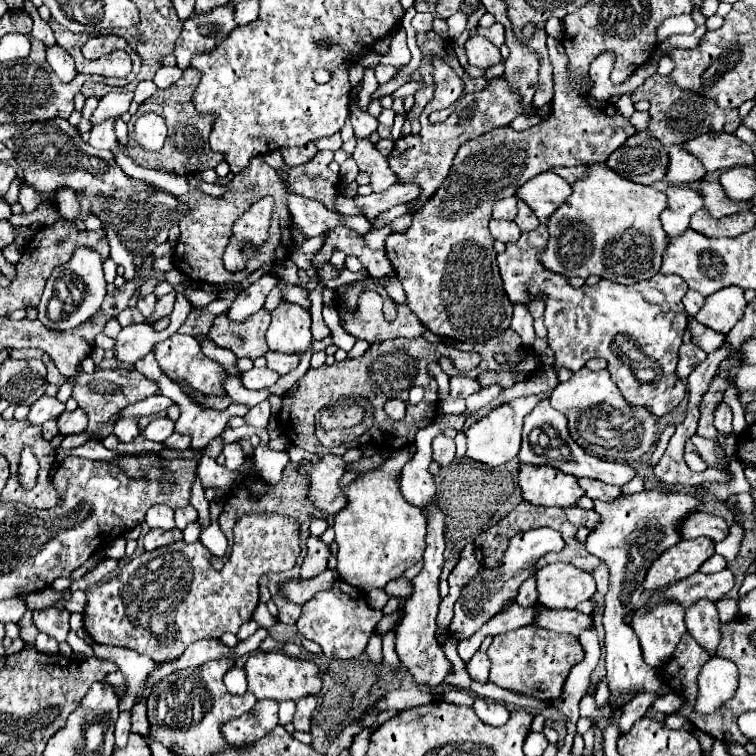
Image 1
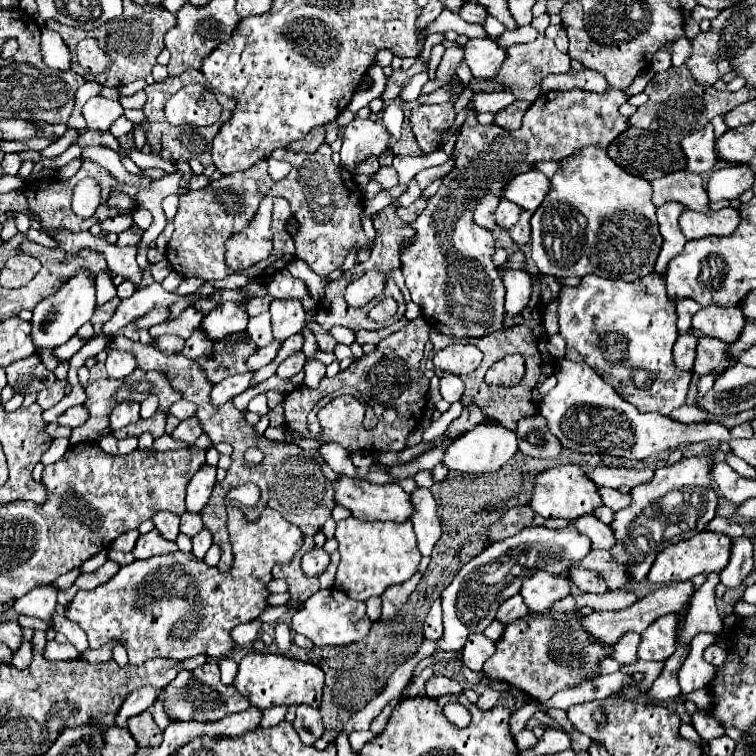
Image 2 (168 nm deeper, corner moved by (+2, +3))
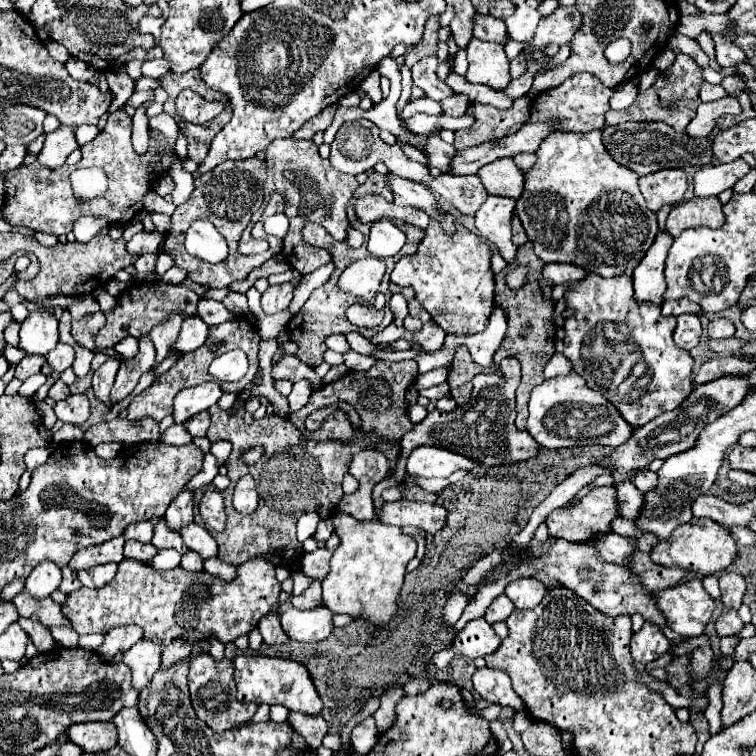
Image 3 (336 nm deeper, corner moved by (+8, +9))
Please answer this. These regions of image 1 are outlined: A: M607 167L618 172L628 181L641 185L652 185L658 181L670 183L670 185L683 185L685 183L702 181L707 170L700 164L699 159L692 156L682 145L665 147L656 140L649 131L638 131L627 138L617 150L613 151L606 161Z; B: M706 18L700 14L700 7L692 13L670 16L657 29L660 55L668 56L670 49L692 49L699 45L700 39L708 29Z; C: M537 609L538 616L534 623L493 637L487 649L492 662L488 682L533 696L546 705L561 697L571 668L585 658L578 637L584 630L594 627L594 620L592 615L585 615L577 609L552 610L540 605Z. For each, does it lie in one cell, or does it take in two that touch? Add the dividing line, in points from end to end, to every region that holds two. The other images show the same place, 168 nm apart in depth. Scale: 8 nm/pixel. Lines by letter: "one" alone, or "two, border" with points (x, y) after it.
A: two, border (669, 148), (667, 151), (669, 160), (662, 180)
B: two, border (692, 13), (691, 17), (695, 26), (691, 32), (668, 35), (658, 43)
C: two, border (533, 623), (553, 631), (571, 633), (577, 637)

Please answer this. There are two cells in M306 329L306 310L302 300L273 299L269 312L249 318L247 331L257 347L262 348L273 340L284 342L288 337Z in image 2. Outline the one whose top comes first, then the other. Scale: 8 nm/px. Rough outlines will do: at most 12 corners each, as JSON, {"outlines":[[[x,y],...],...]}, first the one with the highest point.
{"outlines":[[[273,299],[274,340],[306,329],[302,300]],[[270,312],[249,318],[247,331],[258,348],[273,343]]]}

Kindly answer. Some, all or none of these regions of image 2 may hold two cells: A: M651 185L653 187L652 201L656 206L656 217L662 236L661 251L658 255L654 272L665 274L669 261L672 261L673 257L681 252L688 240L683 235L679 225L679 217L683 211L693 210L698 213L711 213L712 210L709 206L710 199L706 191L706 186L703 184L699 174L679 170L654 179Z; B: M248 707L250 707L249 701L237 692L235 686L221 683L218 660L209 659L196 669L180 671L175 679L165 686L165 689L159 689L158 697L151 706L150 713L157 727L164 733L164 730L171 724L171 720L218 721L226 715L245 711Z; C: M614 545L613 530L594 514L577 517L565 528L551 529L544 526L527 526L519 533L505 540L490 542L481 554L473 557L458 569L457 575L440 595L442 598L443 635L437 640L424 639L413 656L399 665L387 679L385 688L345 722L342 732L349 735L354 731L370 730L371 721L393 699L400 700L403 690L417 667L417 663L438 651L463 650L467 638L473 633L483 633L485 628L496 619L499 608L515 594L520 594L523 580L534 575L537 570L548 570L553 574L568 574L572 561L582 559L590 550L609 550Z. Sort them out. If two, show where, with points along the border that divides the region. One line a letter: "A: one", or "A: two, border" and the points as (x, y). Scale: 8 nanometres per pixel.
A: two, border (656, 207), (668, 200), (676, 200), (686, 209)
B: two, border (163, 689), (163, 710), (170, 720)
C: two, border (572, 523), (578, 532), (582, 532), (588, 538), (591, 548)

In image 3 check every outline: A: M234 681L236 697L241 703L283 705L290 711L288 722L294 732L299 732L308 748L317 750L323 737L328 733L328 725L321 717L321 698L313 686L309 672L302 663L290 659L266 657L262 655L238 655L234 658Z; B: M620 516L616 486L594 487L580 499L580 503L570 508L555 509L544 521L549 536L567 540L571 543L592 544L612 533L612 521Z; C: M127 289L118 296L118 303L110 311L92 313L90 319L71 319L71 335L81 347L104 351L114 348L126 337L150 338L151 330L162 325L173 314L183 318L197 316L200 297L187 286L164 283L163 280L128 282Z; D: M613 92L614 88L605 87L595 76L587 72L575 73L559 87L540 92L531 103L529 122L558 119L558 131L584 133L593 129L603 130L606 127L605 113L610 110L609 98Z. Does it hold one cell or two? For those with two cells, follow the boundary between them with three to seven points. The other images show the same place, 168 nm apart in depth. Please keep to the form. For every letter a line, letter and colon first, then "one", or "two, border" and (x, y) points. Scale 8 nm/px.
A: two, border (290, 712), (298, 711), (304, 714), (319, 714)
B: one
C: two, border (104, 312), (105, 320), (93, 334), (93, 342), (96, 349)
D: one

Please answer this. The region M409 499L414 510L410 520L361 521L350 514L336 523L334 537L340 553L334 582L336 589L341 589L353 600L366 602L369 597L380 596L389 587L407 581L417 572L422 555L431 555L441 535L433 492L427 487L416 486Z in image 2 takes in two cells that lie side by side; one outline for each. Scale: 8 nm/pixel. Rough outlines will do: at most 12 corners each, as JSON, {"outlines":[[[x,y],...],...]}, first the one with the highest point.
{"outlines":[[[433,492],[409,499],[419,552],[430,556],[441,535]],[[413,522],[336,523],[334,586],[366,602],[417,572]]]}

